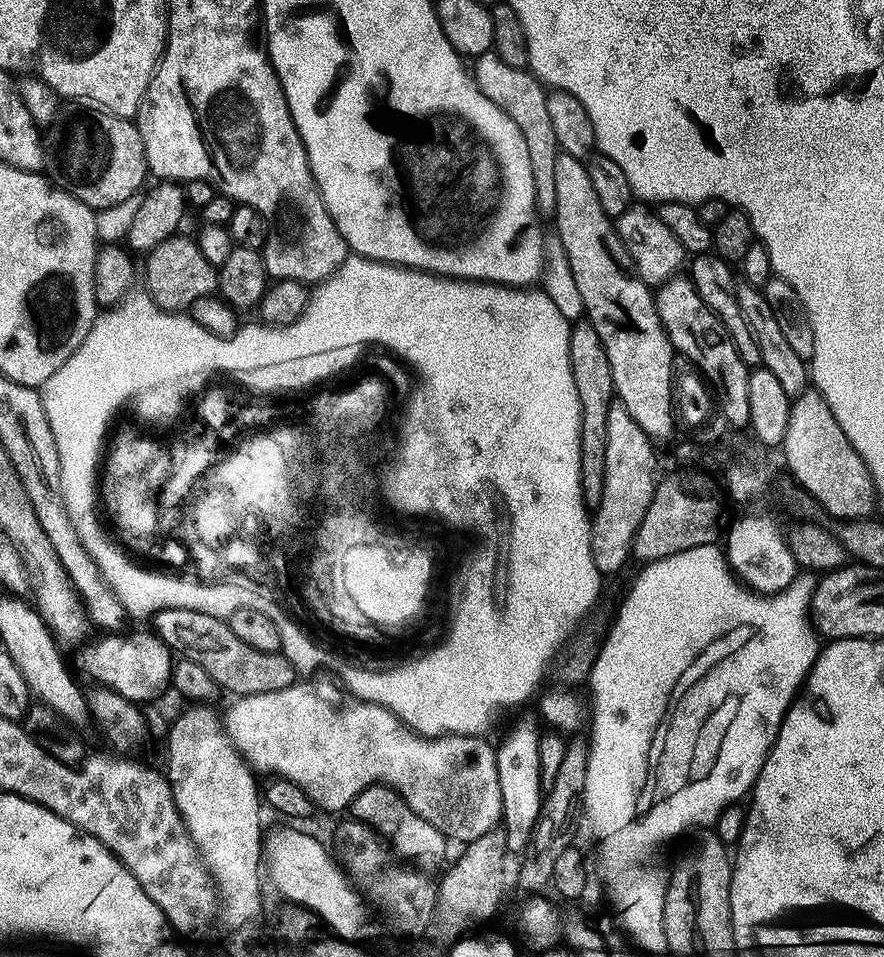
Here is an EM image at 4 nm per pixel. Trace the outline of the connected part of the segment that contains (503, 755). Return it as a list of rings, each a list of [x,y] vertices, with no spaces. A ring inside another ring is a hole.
[[[532,711],[524,713],[495,745],[495,772],[502,798],[501,825],[509,853],[520,854],[528,847],[529,836],[540,813],[542,795],[542,779],[539,764],[540,722]]]

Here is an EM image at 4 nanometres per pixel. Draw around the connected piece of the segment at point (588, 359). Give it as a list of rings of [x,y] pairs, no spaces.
[[[580,318],[577,324],[571,325],[570,334],[570,370],[574,374],[574,390],[578,390],[580,407],[580,485],[584,491],[584,505],[594,510],[602,502],[602,486],[606,486],[606,414],[614,403],[616,387],[610,374],[610,358],[606,358],[606,346],[598,338],[598,330],[586,318]]]

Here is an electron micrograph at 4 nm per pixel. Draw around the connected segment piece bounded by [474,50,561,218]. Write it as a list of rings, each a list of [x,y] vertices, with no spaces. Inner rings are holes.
[[[495,50],[475,57],[474,64],[476,85],[512,119],[526,142],[526,154],[530,154],[530,174],[534,174],[536,209],[541,217],[555,217],[554,162],[559,158],[561,150],[556,145],[554,126],[550,123],[550,113],[546,107],[548,92],[545,85],[528,68],[519,68],[512,66],[510,62],[504,62]]]

